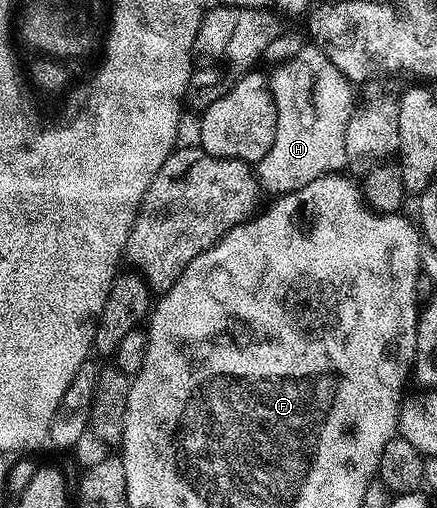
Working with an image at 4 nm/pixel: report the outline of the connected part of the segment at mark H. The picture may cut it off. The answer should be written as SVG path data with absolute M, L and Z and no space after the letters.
M304 47L288 61L276 64L274 69L275 74L272 72L269 80L273 103L277 107L277 131L273 135L273 147L269 147L261 160L254 162L253 168L260 190L268 189L271 195L282 195L305 187L305 183L313 183L313 179L346 170L343 168L349 165L349 158L345 151L345 131L353 112L353 85L345 75L341 75L341 71L337 71L337 67L333 67L333 63L329 63L329 59L318 47Z

